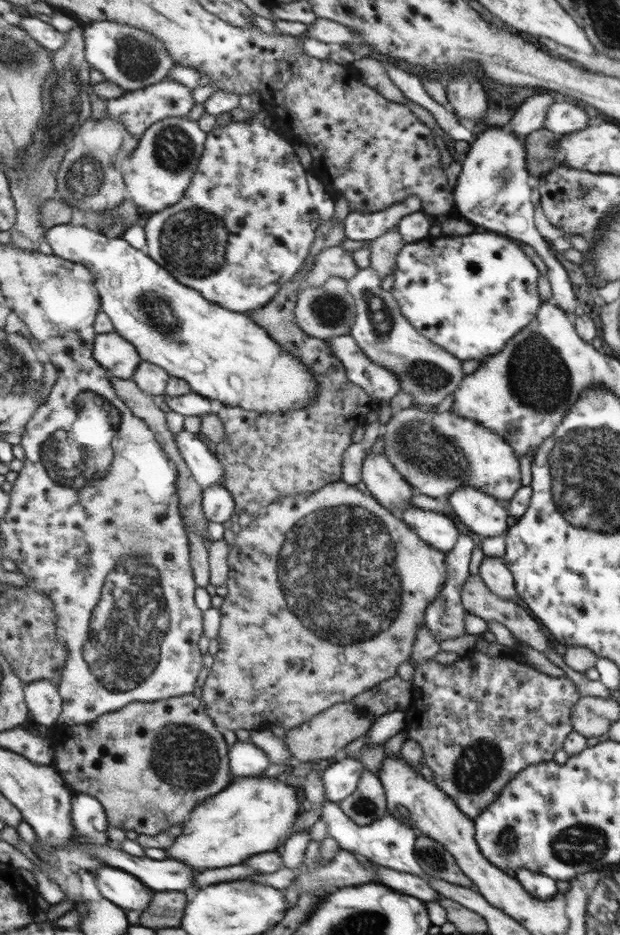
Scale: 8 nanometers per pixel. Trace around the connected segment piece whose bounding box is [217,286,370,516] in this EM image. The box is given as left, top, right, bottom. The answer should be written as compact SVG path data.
M284 286L276 297L275 303L266 305L262 309L260 320L256 322L266 327L268 331L288 350L294 351L302 358L311 370L315 371L315 378L319 378L321 388L319 401L309 407L294 412L272 413L264 416L256 411L246 410L241 406L232 407L224 404L219 412L227 430L227 439L217 445L217 453L224 460L227 471L225 486L232 492L237 503L238 514L244 512L254 516L264 514L276 501L286 497L312 495L323 490L328 484L342 481L344 476L344 459L350 446L354 446L354 430L366 423L366 416L370 412L370 395L362 390L349 377L346 365L336 356L327 340L311 337L297 322L298 290Z

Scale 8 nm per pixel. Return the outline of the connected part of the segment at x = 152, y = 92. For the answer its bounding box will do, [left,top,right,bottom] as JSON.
[109,77,196,138]

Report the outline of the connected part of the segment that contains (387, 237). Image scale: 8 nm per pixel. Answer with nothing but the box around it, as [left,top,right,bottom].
[370,227,404,279]

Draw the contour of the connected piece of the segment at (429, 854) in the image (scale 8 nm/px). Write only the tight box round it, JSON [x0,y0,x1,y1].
[415,834,474,889]

